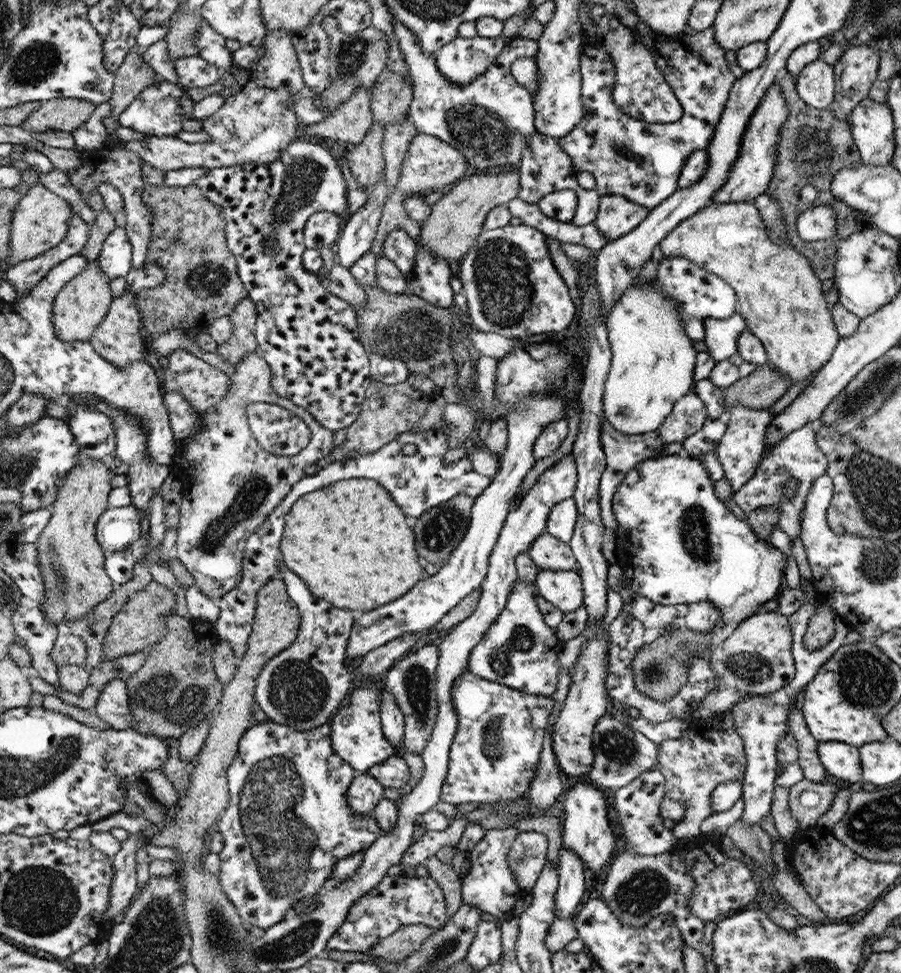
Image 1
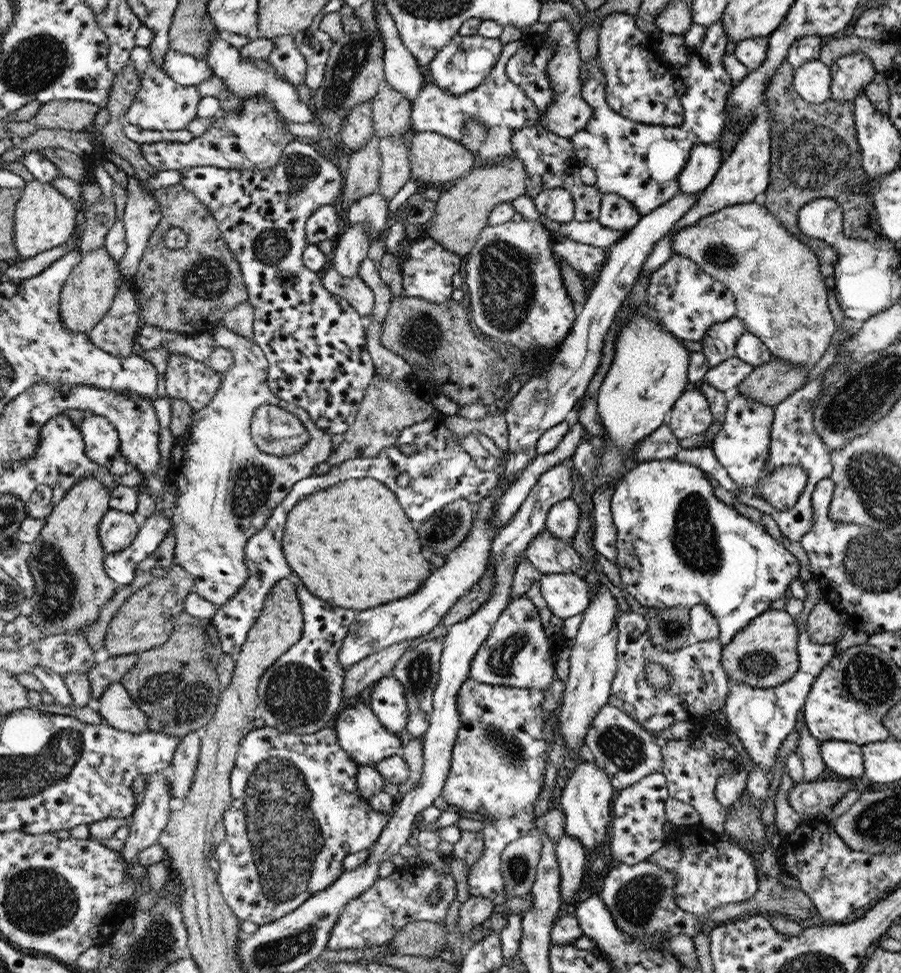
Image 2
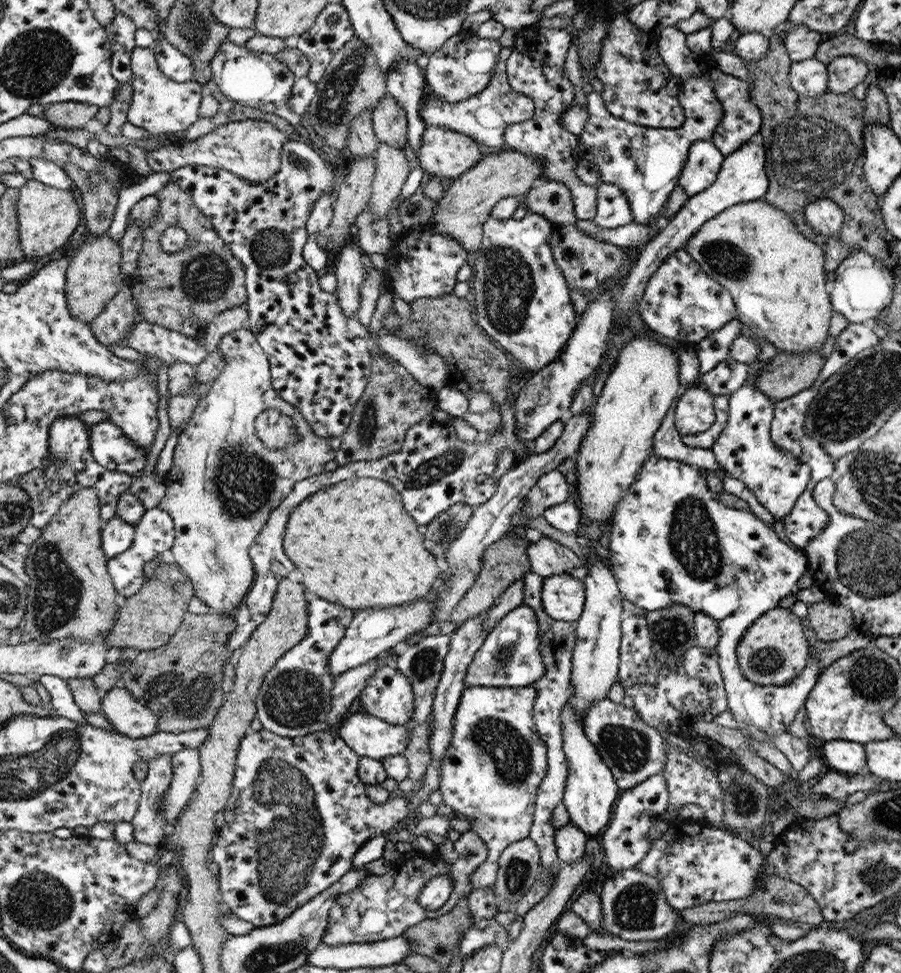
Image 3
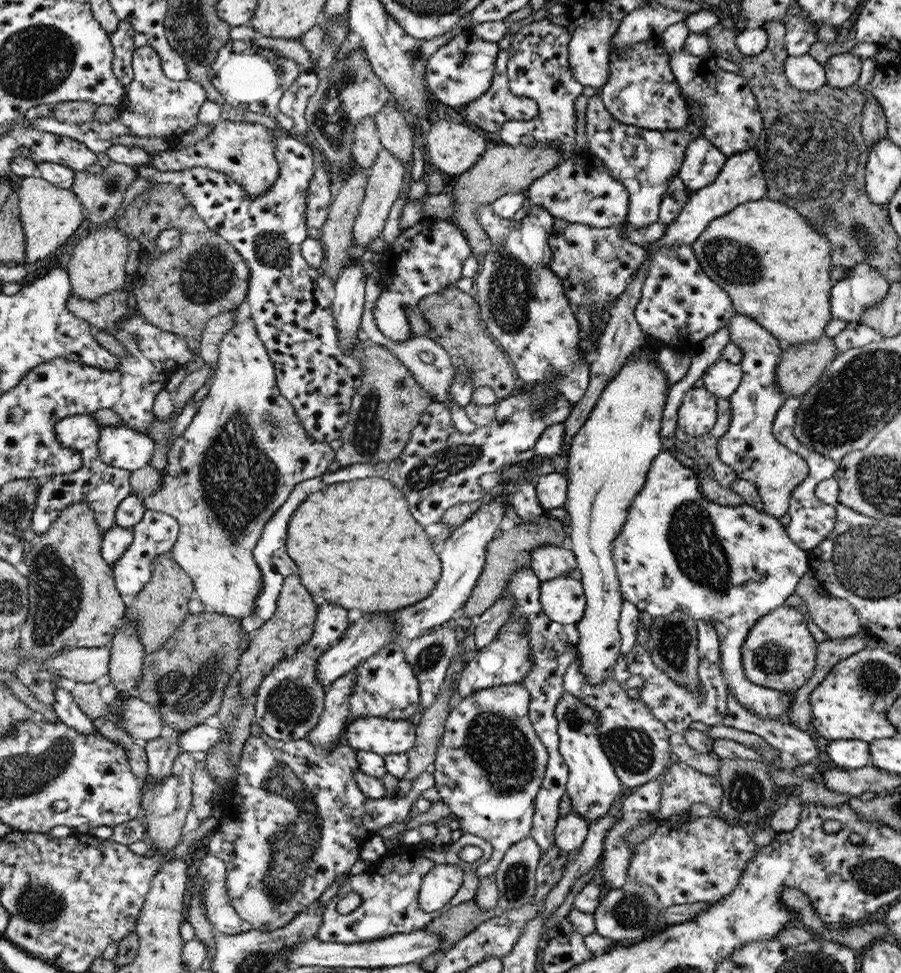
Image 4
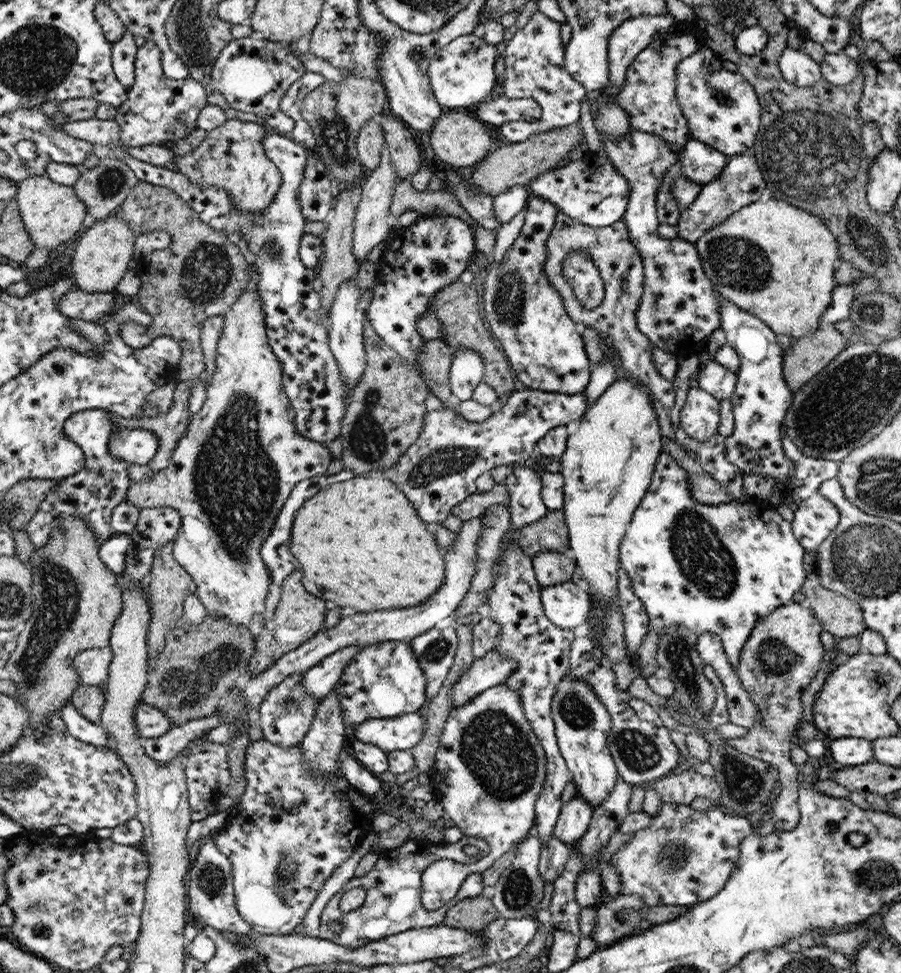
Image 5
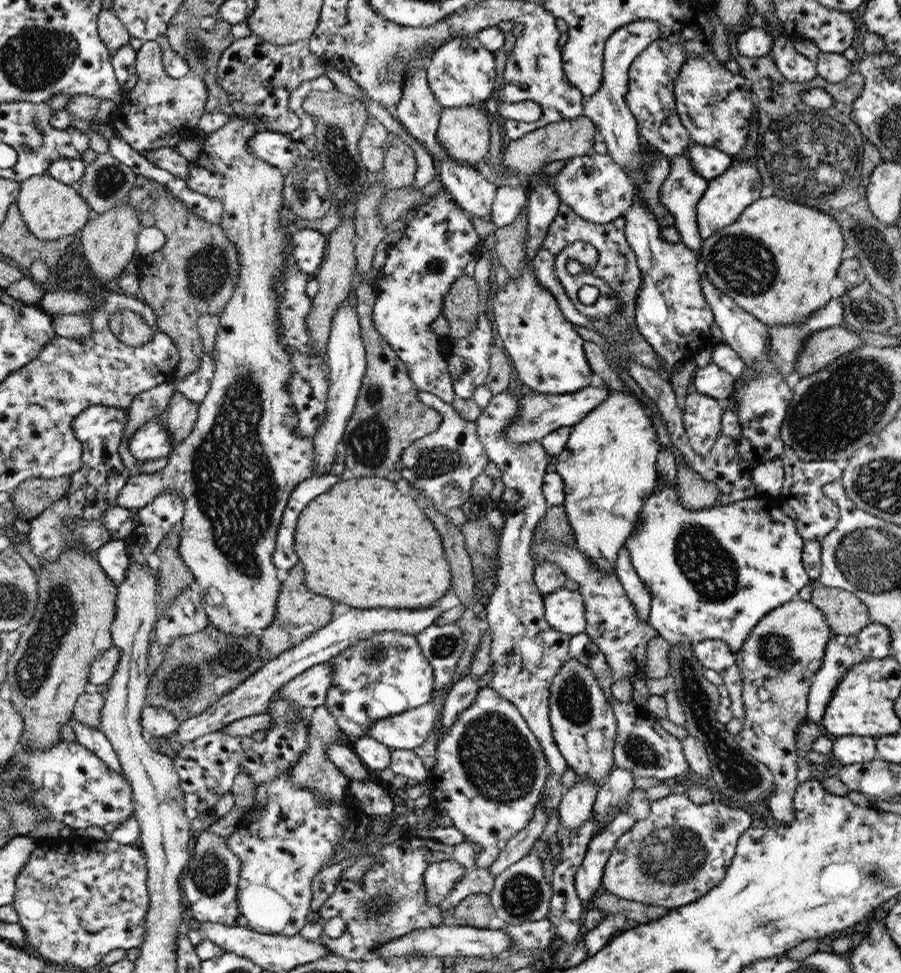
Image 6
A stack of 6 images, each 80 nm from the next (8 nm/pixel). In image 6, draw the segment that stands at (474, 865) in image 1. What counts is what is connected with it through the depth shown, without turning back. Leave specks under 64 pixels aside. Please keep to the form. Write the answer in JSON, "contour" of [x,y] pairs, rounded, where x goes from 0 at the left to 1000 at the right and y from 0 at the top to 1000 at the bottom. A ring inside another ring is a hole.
{"contour":[[[544,704],[531,710],[526,721],[513,731],[508,740],[497,748],[493,758],[487,761],[482,793],[476,792],[474,802],[476,820],[487,837],[502,843],[503,850],[515,858],[516,864],[534,869],[527,885],[531,893],[542,894],[564,864],[577,852],[586,849],[594,826],[603,816],[608,787],[600,765],[593,757],[578,732]],[[504,884],[477,888],[469,899],[476,929],[486,931],[494,923],[497,923],[505,906],[508,906],[514,898],[515,891]]]}

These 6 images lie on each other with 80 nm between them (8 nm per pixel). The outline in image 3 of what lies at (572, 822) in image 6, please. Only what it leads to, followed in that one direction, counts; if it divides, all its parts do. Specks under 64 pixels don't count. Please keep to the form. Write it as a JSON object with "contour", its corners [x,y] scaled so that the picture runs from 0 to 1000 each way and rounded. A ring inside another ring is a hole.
{"contour":[[[633,846],[616,854],[618,879],[625,889],[635,889],[644,885],[649,875],[654,874],[655,865],[643,851]]]}

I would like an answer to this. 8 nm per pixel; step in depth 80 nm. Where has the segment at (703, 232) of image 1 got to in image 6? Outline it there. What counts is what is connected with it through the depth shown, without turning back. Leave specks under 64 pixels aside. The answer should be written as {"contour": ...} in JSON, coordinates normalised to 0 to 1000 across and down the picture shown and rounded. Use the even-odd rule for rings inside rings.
{"contour":[[[858,200],[852,203],[846,205],[844,202],[841,206],[838,206],[830,214],[826,215],[824,220],[819,221],[815,228],[811,228],[806,234],[797,235],[795,240],[790,240],[787,245],[781,246],[781,249],[779,249],[778,275],[781,276],[785,287],[795,296],[798,296],[826,319],[835,322],[844,331],[851,335],[872,335],[873,333],[885,335],[885,333],[892,333],[902,321],[915,317],[922,307],[921,290],[928,286],[930,275],[935,271],[937,255],[937,244],[935,244],[931,230],[927,228],[925,222],[917,222],[917,219],[900,212],[890,212]]]}

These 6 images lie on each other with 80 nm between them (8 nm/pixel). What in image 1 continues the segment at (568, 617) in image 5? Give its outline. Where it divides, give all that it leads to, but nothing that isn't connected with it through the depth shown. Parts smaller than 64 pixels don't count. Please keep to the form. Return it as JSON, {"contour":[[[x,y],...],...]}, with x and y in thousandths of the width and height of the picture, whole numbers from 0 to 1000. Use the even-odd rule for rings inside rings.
{"contour":[[[600,585],[595,591],[594,600],[597,612],[615,621],[624,631],[638,629],[648,623],[646,596],[640,586]]]}

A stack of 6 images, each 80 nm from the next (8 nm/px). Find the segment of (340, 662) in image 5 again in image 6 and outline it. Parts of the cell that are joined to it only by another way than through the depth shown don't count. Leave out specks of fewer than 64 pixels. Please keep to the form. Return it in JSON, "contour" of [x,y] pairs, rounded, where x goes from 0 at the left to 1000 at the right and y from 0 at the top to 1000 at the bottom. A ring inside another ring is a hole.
{"contour":[[[360,680],[321,699],[303,717],[313,716],[333,728],[349,730],[361,724],[368,695],[368,682]]]}

